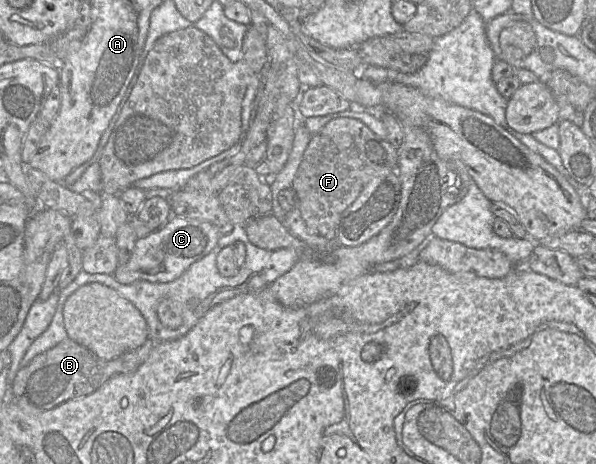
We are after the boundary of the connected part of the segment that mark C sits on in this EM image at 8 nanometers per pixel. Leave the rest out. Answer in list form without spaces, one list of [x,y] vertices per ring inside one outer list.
[[[172,216],[161,228],[138,238],[127,263],[119,265],[114,277],[128,285],[140,280],[152,283],[171,282],[179,278],[189,266],[209,254],[218,243],[220,233],[207,221]]]

